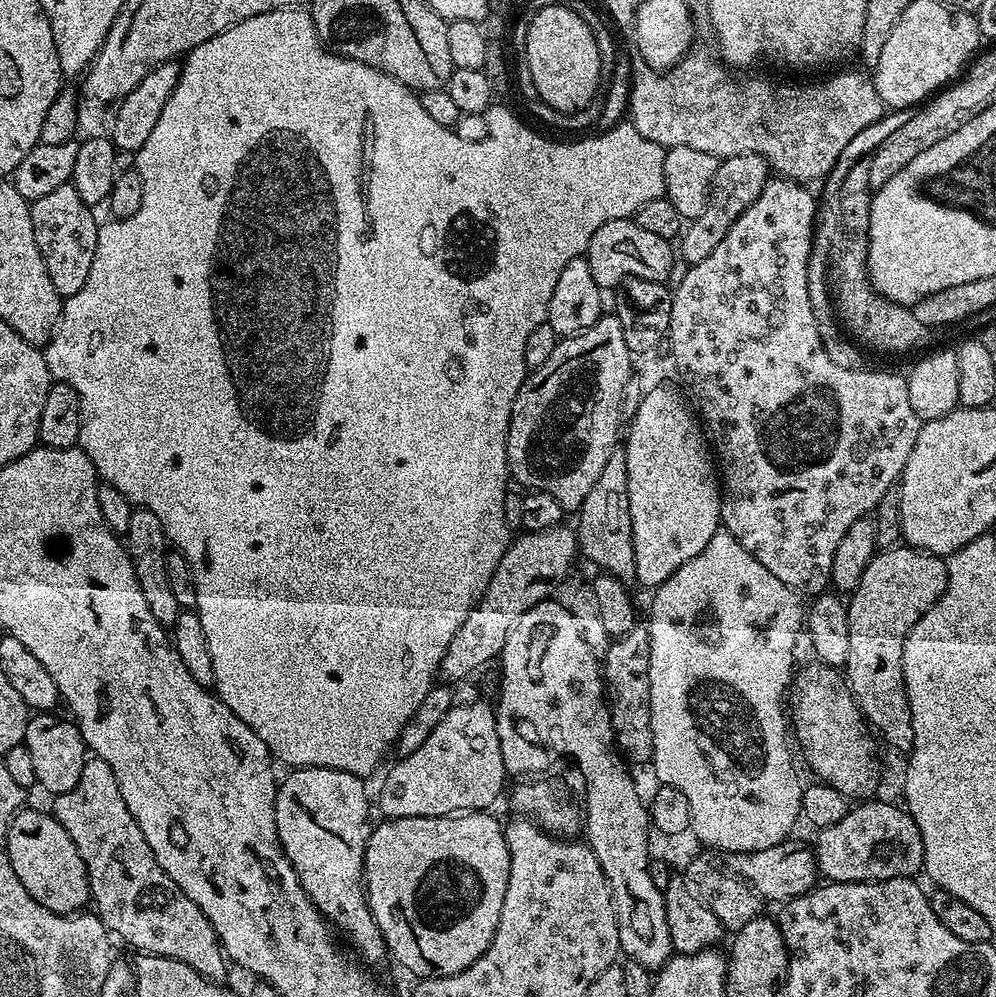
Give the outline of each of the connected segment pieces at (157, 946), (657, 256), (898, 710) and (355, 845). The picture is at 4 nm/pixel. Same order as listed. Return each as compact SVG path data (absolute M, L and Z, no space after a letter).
M98 758L85 759L78 786L59 793L53 800L56 801L50 805L50 811L62 830L70 834L88 867L94 912L109 933L121 936L130 947L137 948L137 953L174 958L194 966L207 980L223 981L230 964L212 923L186 898L174 878L158 866L150 842L146 842L142 830L138 830L138 822L126 810L112 767Z
M635 219L607 220L594 238L590 238L586 259L590 274L594 274L594 282L598 282L600 289L608 290L615 289L627 276L667 281L674 261L674 248L666 238L658 238L658 234L642 230Z
M897 546L877 551L866 566L866 574L862 574L862 582L858 582L847 601L850 658L846 658L843 671L848 689L860 705L865 721L878 736L880 731L879 739L884 739L901 754L911 752L914 746L914 722L910 718L902 674L904 640L914 622L918 622L918 618L942 598L946 589L948 565L945 557L921 552L911 546Z
M293 768L289 776L279 781L276 789L276 825L278 838L286 858L298 874L302 890L314 902L324 919L341 937L345 936L366 959L384 956L384 939L374 922L374 914L368 905L368 894L364 890L364 855L374 820L368 817L368 792L361 777L337 768Z

